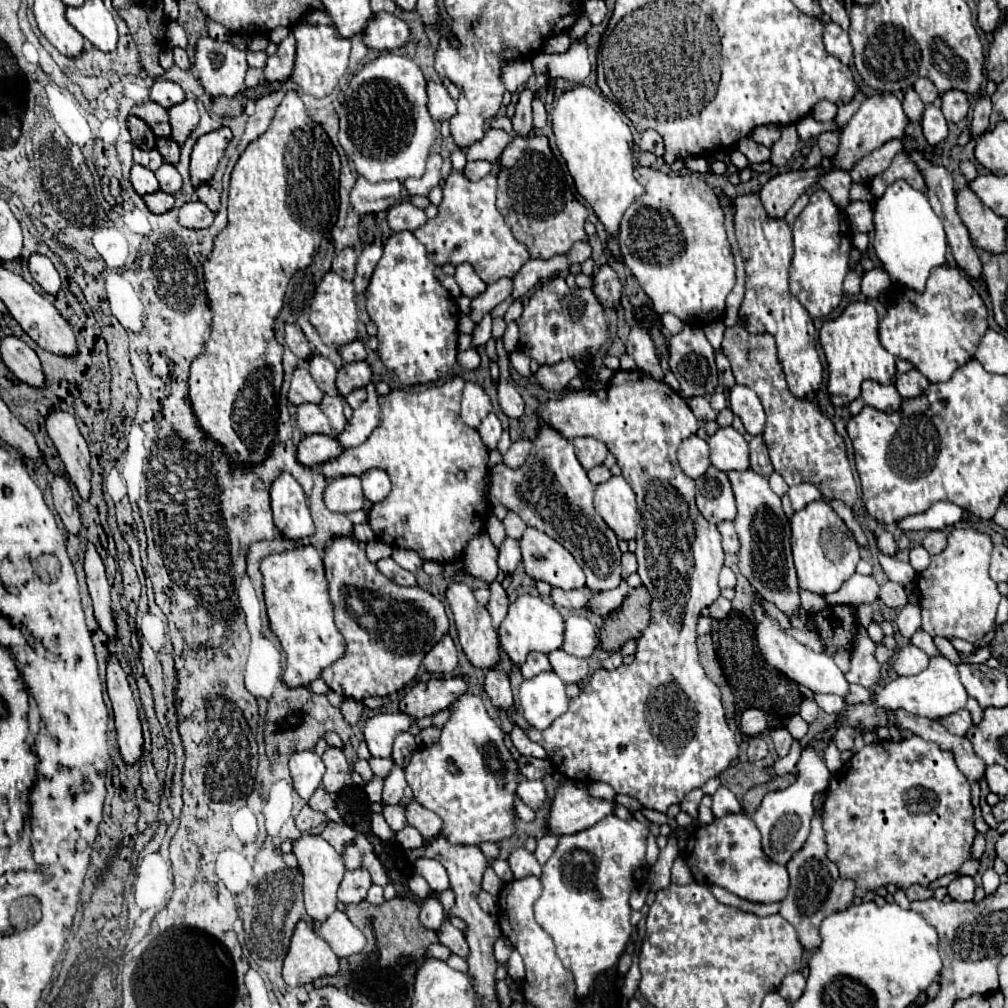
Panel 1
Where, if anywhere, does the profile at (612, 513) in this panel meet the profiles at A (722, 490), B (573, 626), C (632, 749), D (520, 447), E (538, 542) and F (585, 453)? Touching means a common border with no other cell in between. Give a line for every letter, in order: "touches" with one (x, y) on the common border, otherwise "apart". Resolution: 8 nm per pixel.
A: apart
B: apart
C: touches (636, 503)
D: apart
E: apart
F: apart

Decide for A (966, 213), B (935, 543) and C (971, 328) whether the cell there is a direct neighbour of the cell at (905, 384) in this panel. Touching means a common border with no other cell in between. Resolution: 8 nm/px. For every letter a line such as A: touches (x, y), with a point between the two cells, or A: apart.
A: apart
B: apart
C: touches (923, 374)

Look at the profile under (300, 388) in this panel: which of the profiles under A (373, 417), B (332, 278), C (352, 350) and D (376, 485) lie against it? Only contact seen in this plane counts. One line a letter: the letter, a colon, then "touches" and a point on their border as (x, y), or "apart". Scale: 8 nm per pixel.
A: apart
B: apart
C: apart
D: apart

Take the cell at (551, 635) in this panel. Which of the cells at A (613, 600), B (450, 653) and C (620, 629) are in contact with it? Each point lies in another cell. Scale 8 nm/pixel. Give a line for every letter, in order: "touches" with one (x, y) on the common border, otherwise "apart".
A: apart
B: apart
C: apart

